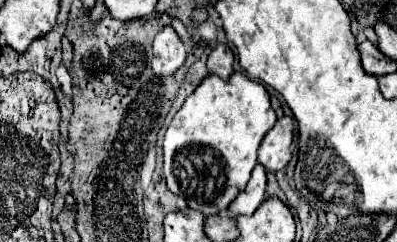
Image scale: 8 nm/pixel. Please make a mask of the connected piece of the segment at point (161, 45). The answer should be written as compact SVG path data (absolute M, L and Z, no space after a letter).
M164 27L154 37L152 69L158 77L174 73L178 67L182 67L186 63L186 57L188 57L188 49L172 27Z

